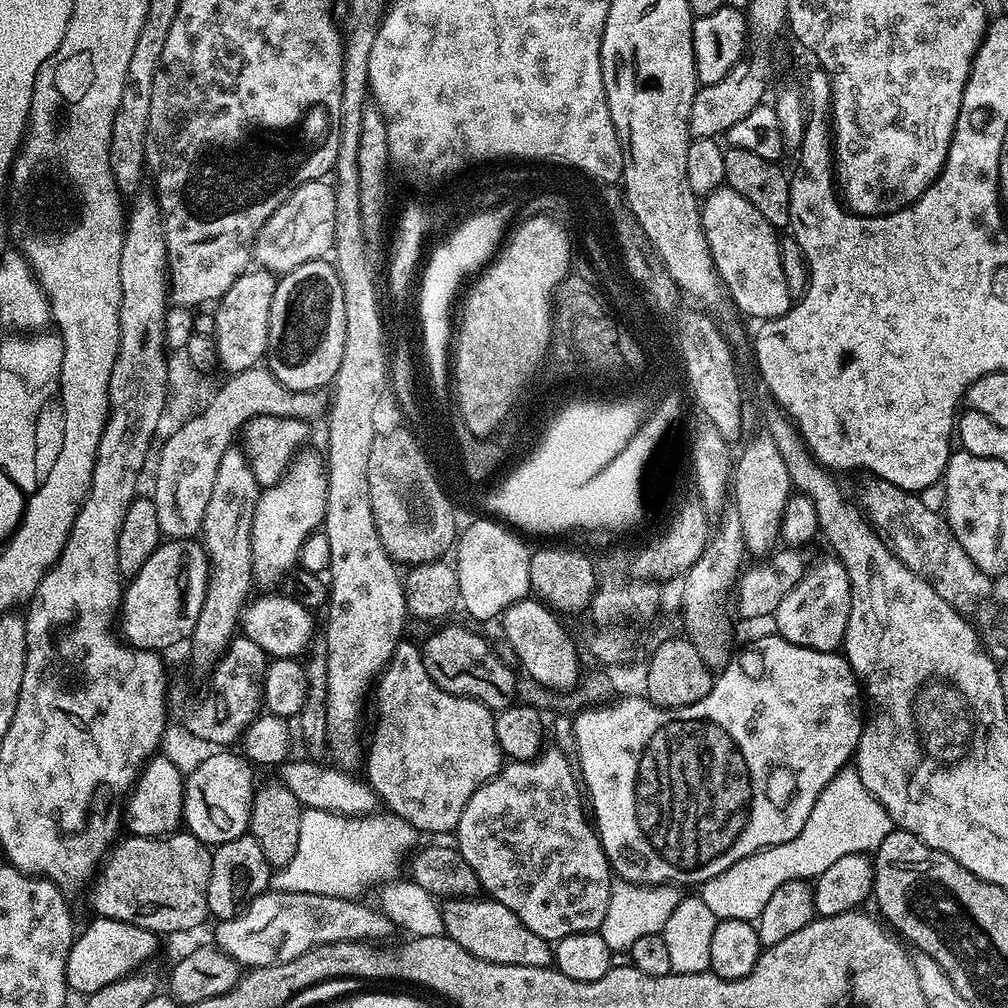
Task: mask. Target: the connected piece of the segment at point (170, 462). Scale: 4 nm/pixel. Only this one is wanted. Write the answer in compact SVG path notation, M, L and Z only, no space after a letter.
M257 366L250 370L242 370L241 372L231 373L227 377L228 381L217 390L216 393L211 393L210 399L203 405L199 415L190 418L184 426L179 427L173 435L166 441L163 441L159 445L160 457L156 460L156 485L153 486L152 492L150 492L150 498L156 503L156 513L158 514L158 526L160 527L161 533L165 537L174 540L186 540L195 537L199 533L202 522L204 521L204 515L206 514L206 505L210 503L210 494L214 490L214 477L218 475L218 462L222 462L222 454L226 454L226 450L233 447L235 438L237 439L238 433L243 429L244 425L248 421L253 420L255 416L273 416L274 418L294 418L295 420L307 420L309 422L315 421L315 416L323 417L326 412L326 396L323 391L317 390L314 392L295 392L290 390L286 386L282 386L282 382L278 382L278 378L274 373L269 370L266 366Z

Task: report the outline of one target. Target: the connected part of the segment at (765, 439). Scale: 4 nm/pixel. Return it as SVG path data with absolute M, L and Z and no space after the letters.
M760 430L746 440L743 441L744 449L738 452L734 460L730 496L738 510L739 521L742 522L747 555L764 558L777 547L780 523L786 506L794 495L794 489L790 470L786 470L786 462L782 462L782 454L778 454L778 446L774 446L772 435L767 430Z

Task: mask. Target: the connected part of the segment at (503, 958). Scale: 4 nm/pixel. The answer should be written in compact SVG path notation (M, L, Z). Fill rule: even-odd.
M463 896L457 900L444 900L441 907L444 931L470 954L486 962L498 962L506 966L538 966L547 968L553 963L554 948L534 930L522 926L522 918L514 910L506 910L502 902L480 896Z

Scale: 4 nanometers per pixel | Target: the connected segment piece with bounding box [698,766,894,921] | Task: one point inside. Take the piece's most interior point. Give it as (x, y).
(847, 819)

